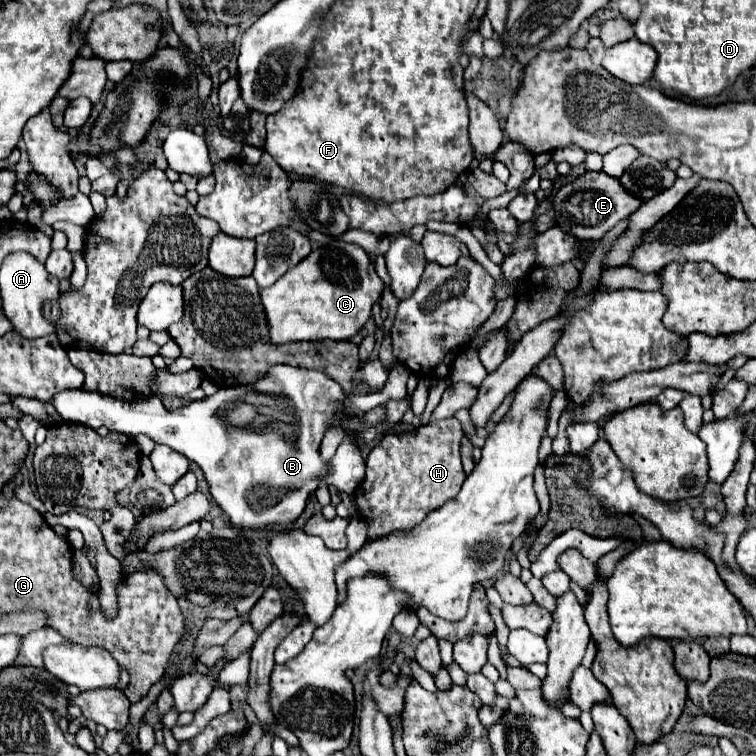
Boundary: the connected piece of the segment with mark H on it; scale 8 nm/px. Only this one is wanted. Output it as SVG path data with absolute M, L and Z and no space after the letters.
M450 417L414 431L384 435L366 459L364 483L356 489L358 515L370 525L368 537L376 539L392 531L406 531L422 523L426 515L454 499L466 479L460 463L462 425Z

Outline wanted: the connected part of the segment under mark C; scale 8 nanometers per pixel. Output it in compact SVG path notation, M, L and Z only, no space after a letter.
M332 241L328 245L316 247L298 267L292 267L282 275L274 285L260 289L260 299L266 311L266 323L270 327L272 343L290 343L290 341L346 341L356 335L370 317L372 305L380 299L382 279L374 271L374 263L360 245Z

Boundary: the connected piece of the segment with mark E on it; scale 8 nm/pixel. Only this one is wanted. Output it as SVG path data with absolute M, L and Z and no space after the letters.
M586 171L582 177L560 185L552 197L556 227L560 227L568 235L574 235L580 241L602 239L602 235L608 229L612 229L620 219L634 213L640 207L640 203L640 199L632 197L622 189L618 179L606 175L604 171Z

